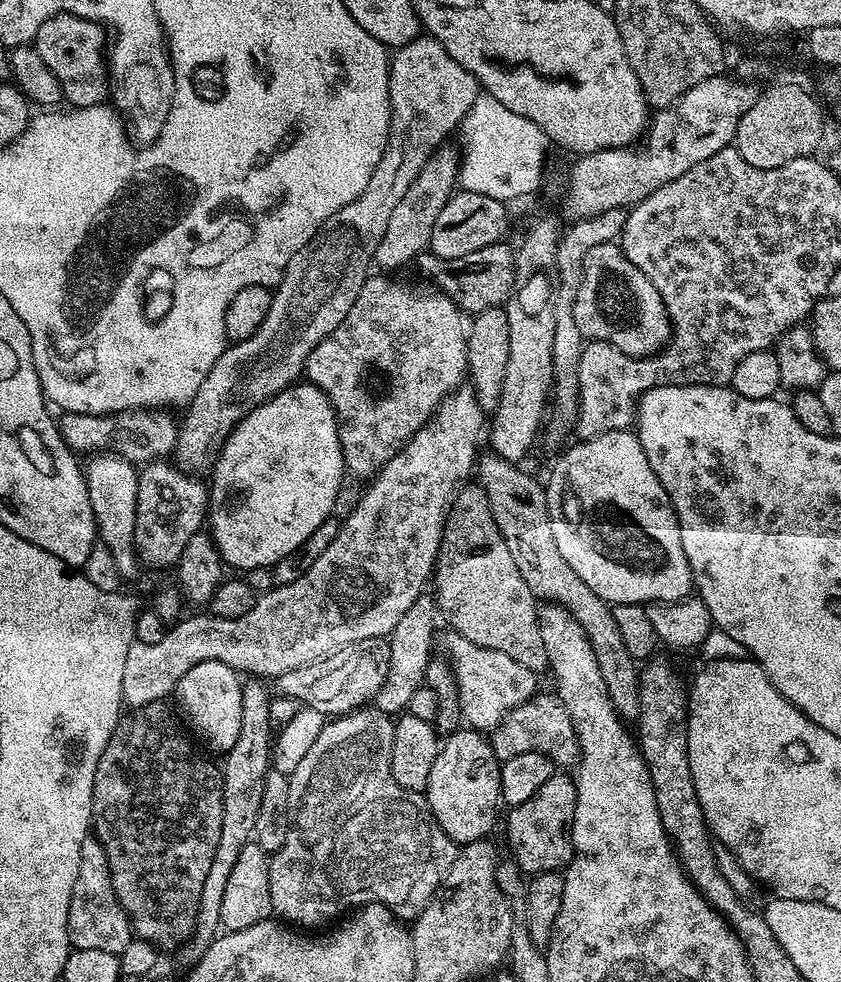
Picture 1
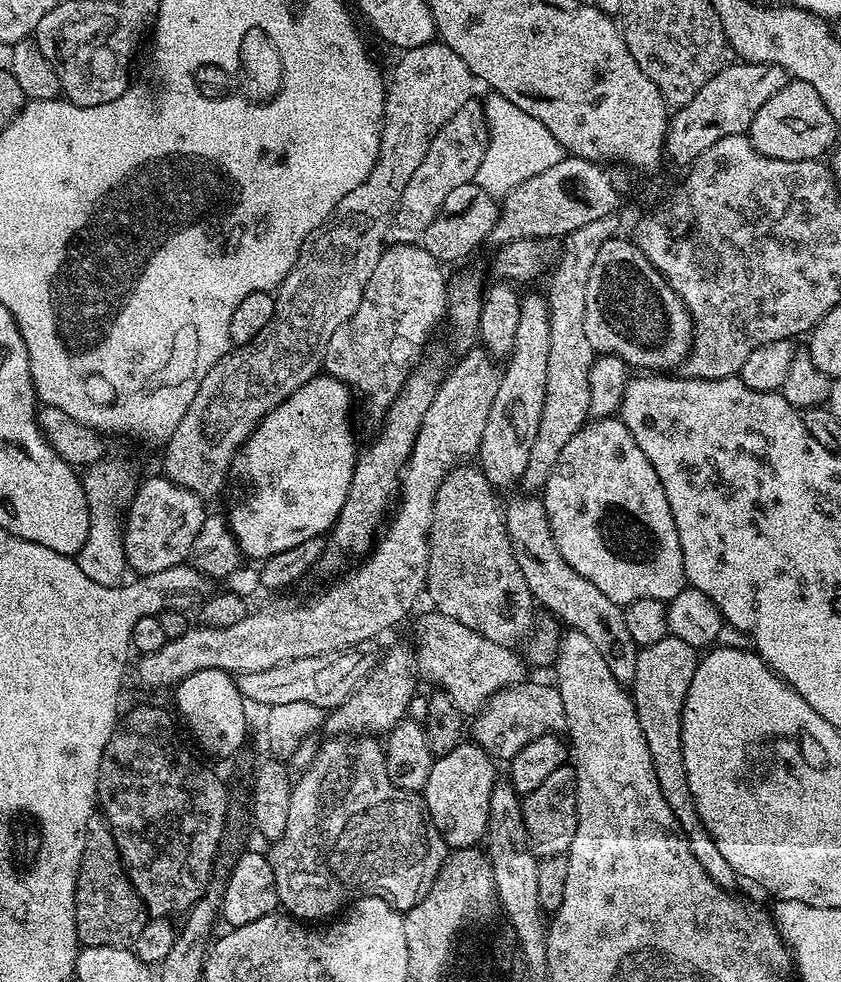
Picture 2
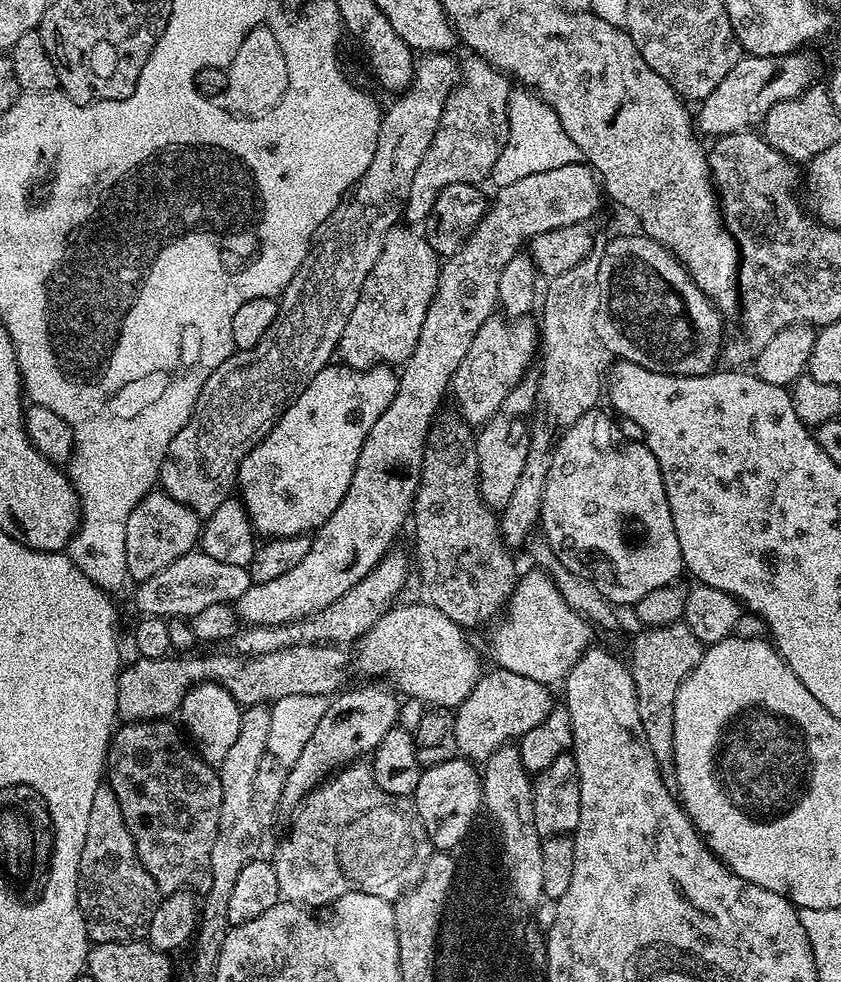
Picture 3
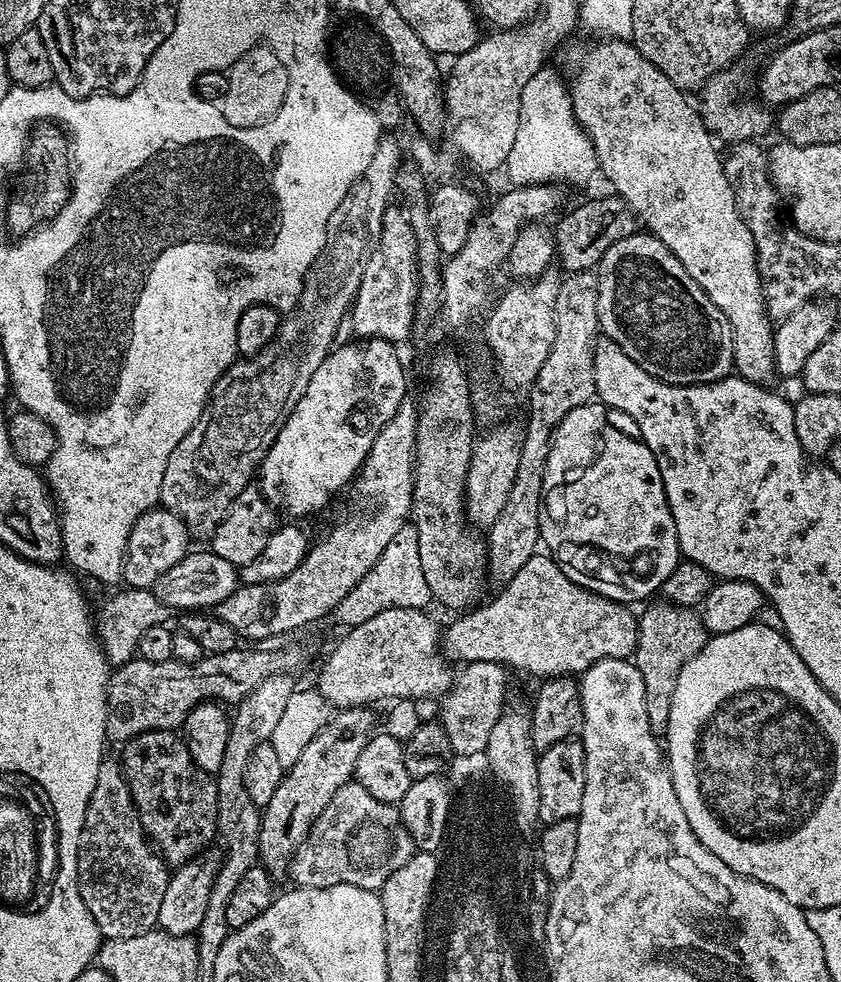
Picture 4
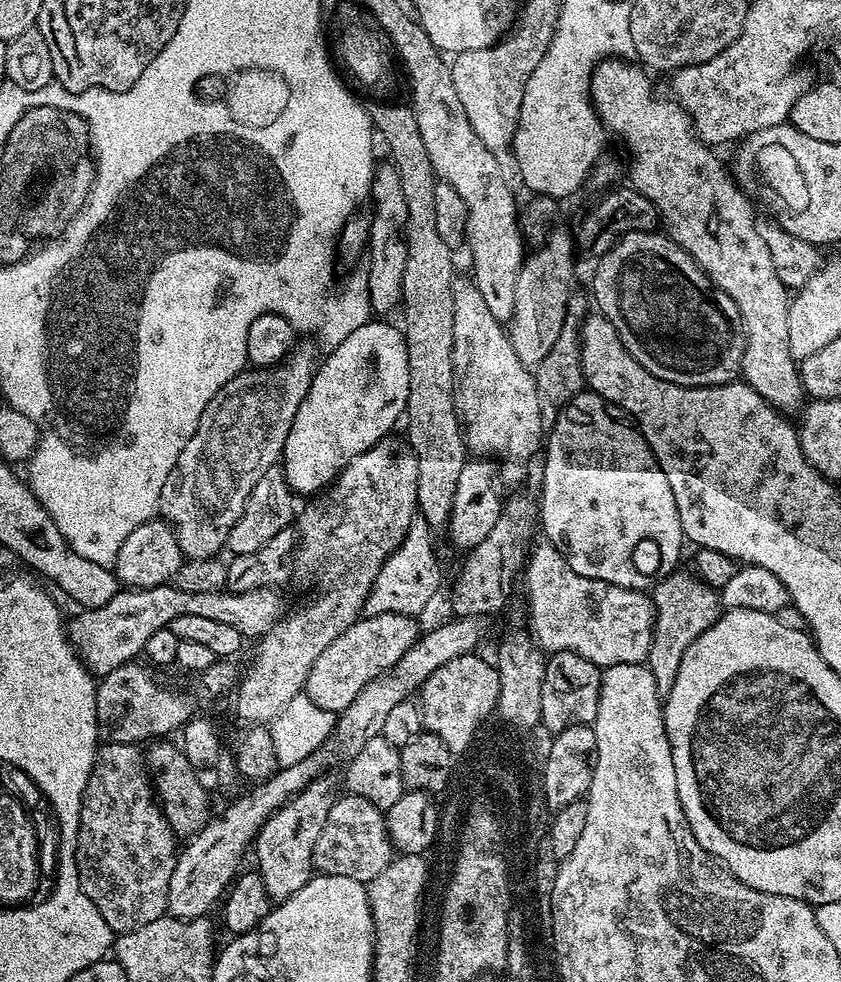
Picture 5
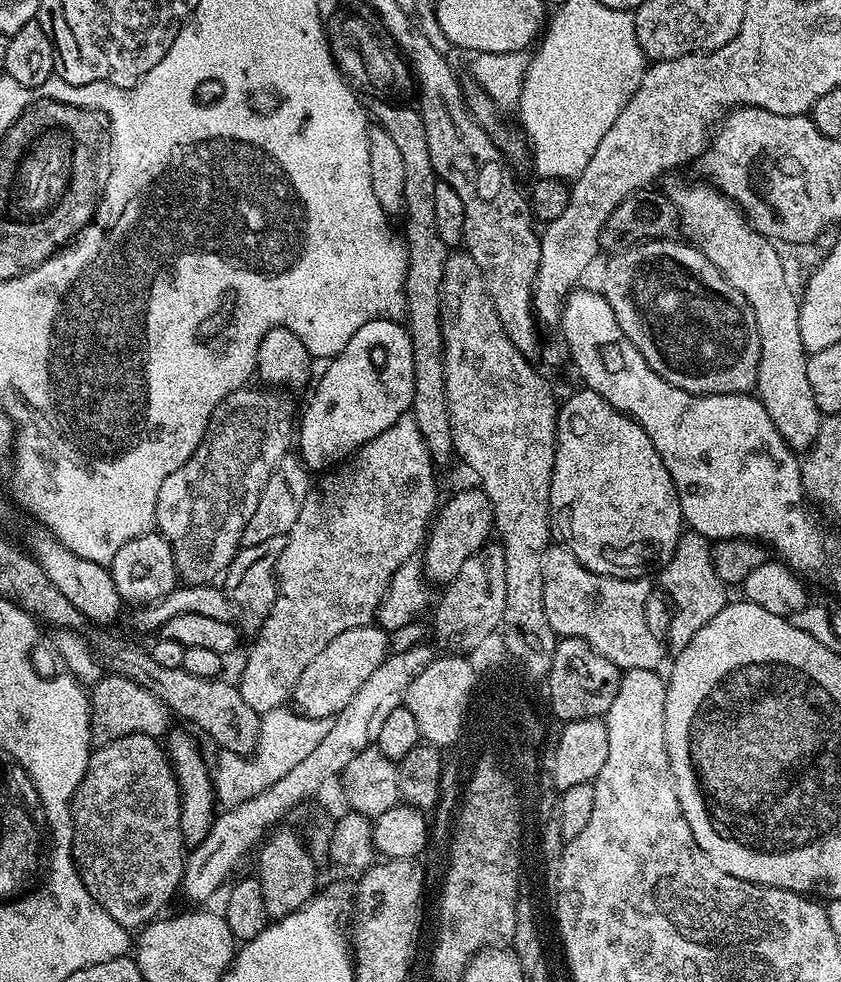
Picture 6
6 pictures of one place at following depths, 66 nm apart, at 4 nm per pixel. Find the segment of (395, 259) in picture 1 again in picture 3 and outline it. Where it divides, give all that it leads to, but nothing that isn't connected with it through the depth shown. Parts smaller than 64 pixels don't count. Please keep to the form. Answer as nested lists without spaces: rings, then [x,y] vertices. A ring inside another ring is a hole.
[[[468,59],[472,60],[462,64],[458,83],[448,94],[448,101],[442,110],[442,118],[434,130],[434,138],[430,142],[426,154],[422,154],[422,162],[418,162],[418,170],[414,170],[414,178],[410,182],[408,196],[402,201],[402,216],[409,225],[423,225],[438,198],[438,194],[442,190],[446,190],[446,186],[454,186],[454,182],[479,185],[484,182],[480,180],[487,181],[492,175],[493,166],[498,162],[498,154],[504,149],[508,126],[508,101],[510,99],[509,77],[499,72],[493,64],[487,64],[484,60]]]

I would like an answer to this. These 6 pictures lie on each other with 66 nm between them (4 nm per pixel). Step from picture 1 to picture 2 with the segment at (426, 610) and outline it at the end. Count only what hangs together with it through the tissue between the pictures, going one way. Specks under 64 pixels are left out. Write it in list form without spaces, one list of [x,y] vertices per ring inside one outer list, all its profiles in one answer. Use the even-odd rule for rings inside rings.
[[[396,644],[366,677],[356,691],[325,715],[323,731],[335,738],[341,734],[387,734],[398,721],[408,716],[412,697],[417,695],[418,669],[411,651]]]

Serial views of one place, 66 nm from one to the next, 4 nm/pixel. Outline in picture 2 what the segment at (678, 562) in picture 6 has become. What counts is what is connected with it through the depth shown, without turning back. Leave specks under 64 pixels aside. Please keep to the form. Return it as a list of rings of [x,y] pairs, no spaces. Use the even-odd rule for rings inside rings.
[[[663,636],[658,642],[637,651],[630,695],[638,714],[638,726],[642,726],[642,738],[646,738],[646,750],[650,750],[650,762],[654,778],[658,778],[658,790],[662,790],[666,806],[670,806],[675,814],[680,830],[690,846],[690,854],[694,854],[698,866],[702,866],[707,876],[720,882],[723,876],[733,875],[732,867],[726,858],[722,858],[718,846],[714,846],[710,834],[698,818],[682,762],[682,710],[697,663],[697,649],[682,642],[677,636]]]

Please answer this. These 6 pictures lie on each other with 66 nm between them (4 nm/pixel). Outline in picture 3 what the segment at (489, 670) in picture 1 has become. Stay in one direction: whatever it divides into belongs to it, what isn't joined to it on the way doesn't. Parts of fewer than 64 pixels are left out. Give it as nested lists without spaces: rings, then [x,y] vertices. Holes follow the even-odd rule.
[[[400,602],[389,608],[378,622],[374,622],[374,626],[370,626],[367,634],[355,641],[354,668],[355,671],[357,668],[358,671],[365,672],[368,675],[365,677],[383,678],[397,693],[405,692],[405,697],[421,700],[426,706],[455,710],[468,697],[470,690],[474,690],[482,675],[480,656],[468,645],[468,640],[464,636],[467,636],[465,629],[446,618],[446,614],[442,614],[442,610],[438,610],[434,605],[427,602]]]

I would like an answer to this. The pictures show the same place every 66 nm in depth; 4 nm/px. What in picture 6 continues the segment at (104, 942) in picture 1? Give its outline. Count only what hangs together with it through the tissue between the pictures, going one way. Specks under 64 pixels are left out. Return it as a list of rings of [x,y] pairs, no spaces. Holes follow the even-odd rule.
[[[139,732],[138,734],[126,734],[114,742],[97,747],[88,760],[86,774],[72,799],[72,861],[76,864],[86,890],[90,890],[98,906],[102,906],[102,910],[106,910],[106,914],[110,914],[110,918],[114,918],[114,922],[118,922],[121,929],[139,930],[143,928],[145,924],[152,923],[163,913],[160,911],[171,902],[172,895],[178,892],[184,878],[185,859],[186,845],[182,838],[182,826],[180,825],[180,787],[176,781],[176,774],[172,771],[172,761],[168,759],[165,745],[157,737]]]

